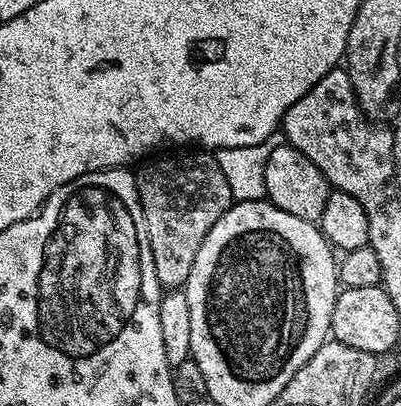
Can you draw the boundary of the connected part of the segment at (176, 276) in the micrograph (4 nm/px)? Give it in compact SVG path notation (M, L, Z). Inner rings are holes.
M203 149L192 151L195 151L192 155L167 155L152 163L140 162L133 171L145 217L145 233L149 233L153 249L153 267L163 289L186 288L201 241L205 241L209 229L221 221L233 202L229 181L225 181L225 173L221 173L214 154Z

